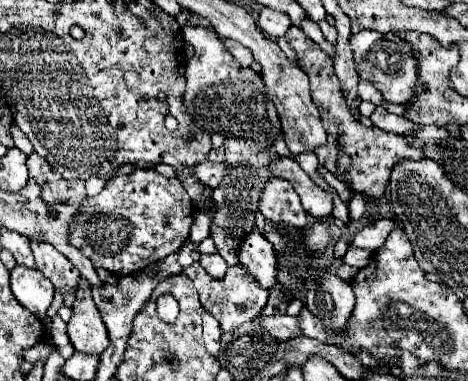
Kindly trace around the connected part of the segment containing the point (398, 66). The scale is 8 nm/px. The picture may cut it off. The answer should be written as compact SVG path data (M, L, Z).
M360 31L358 35L350 37L350 45L354 51L354 63L356 63L358 75L362 79L372 81L386 101L406 105L410 99L416 97L416 79L418 79L420 67L418 67L416 51L412 49L410 43L404 43L404 39L392 33L380 35L376 31Z

